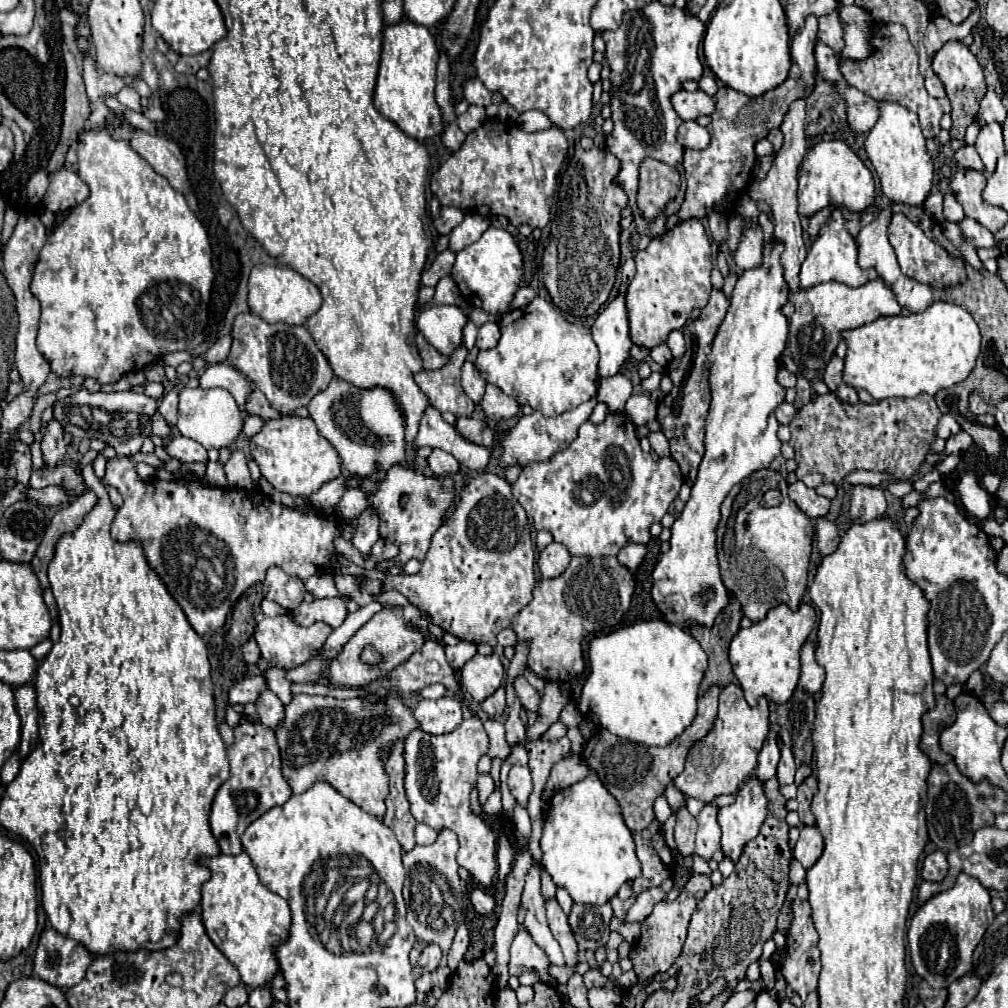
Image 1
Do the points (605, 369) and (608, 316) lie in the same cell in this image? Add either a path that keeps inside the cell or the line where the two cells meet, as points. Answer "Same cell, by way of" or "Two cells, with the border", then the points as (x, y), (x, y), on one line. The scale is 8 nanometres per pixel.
Same cell, by way of (610, 360)

